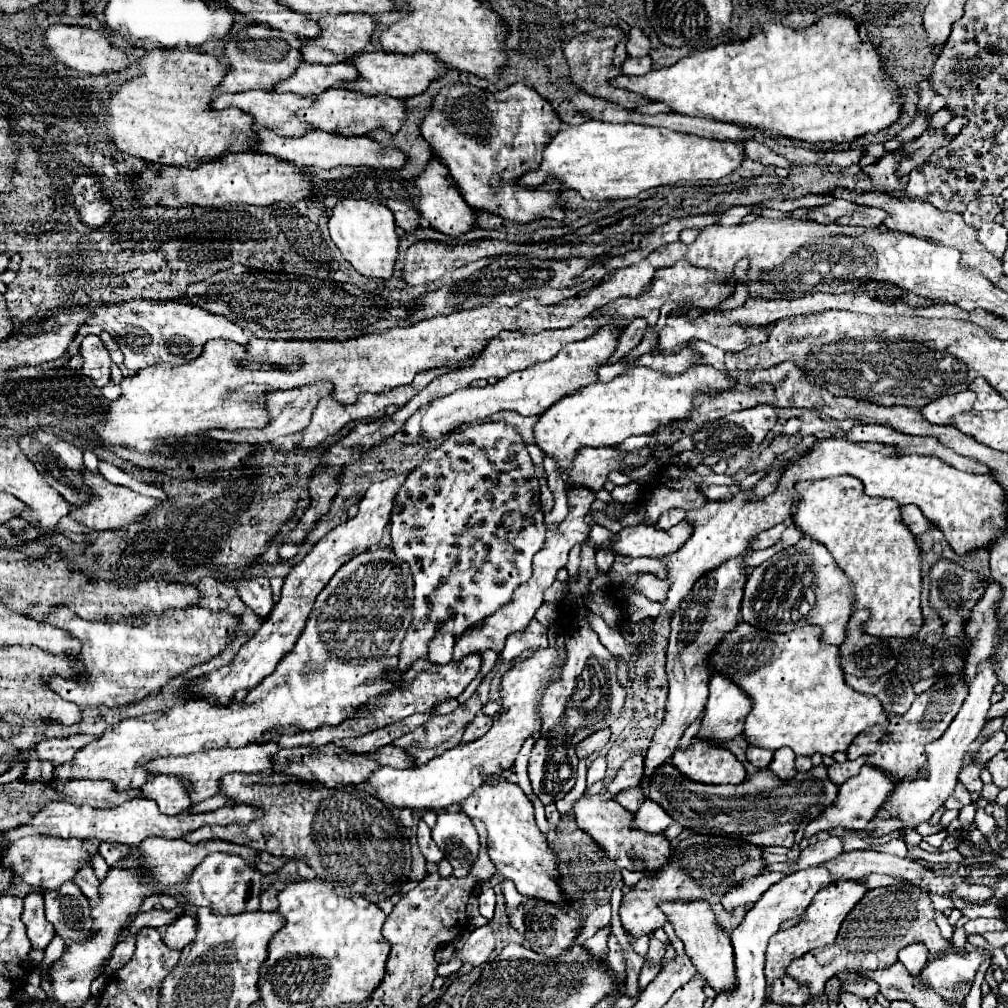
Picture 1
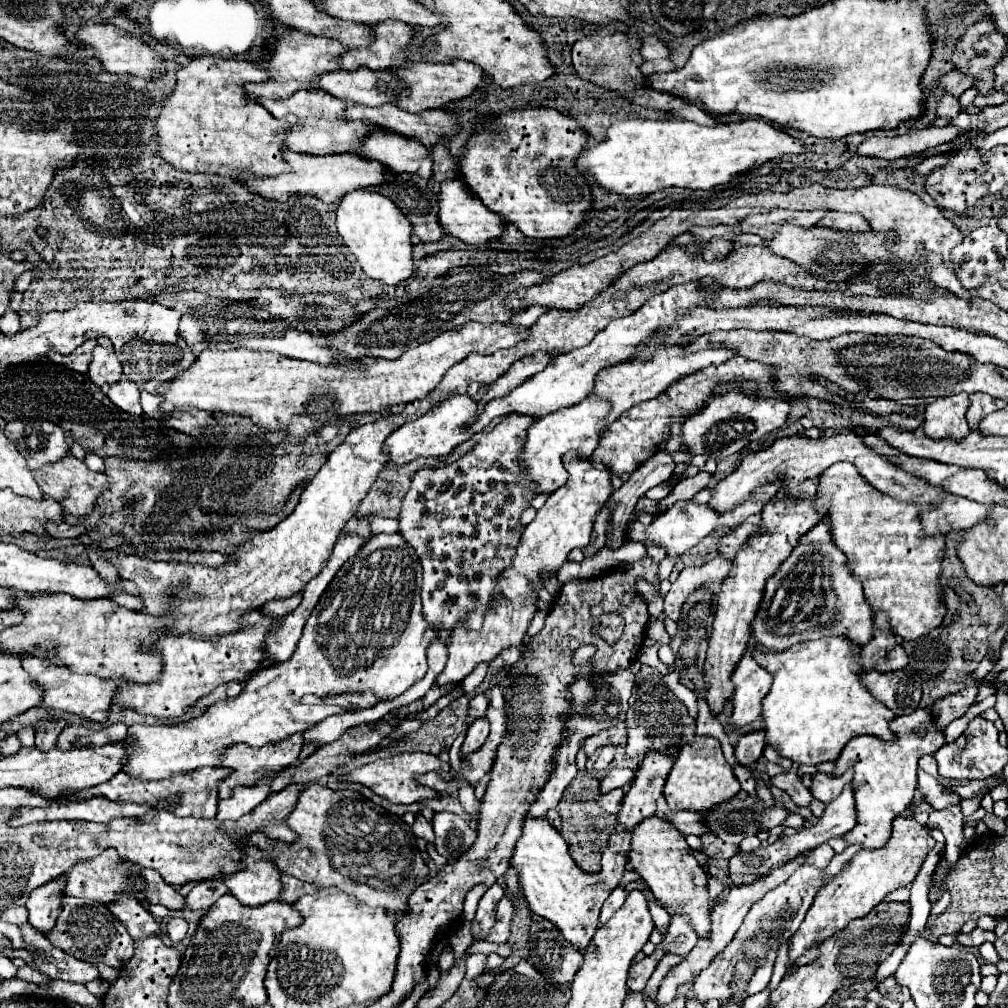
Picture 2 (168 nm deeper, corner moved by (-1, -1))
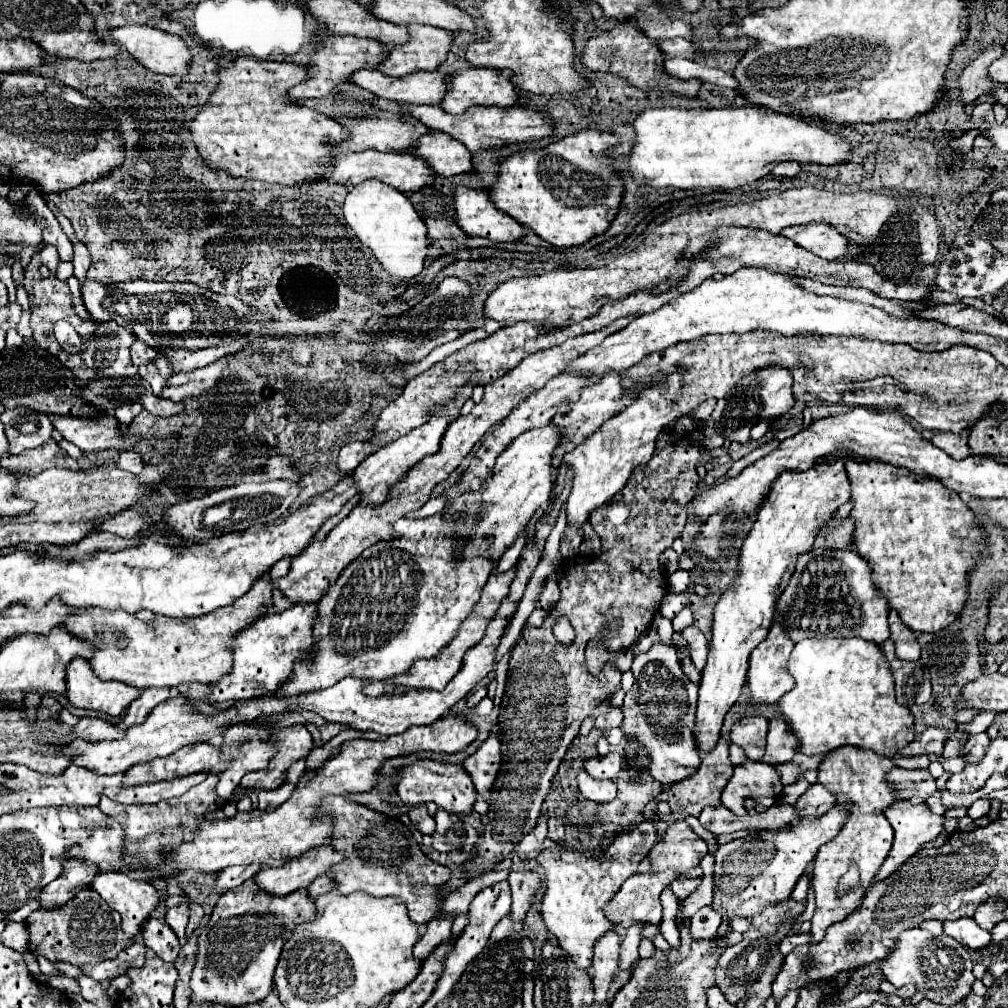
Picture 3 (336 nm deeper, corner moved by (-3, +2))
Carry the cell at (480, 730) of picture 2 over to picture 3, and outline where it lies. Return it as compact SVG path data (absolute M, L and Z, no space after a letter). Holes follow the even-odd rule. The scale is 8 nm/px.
M495 733L471 755L465 759L463 767L471 775L477 793L489 793L495 785L501 765L501 743Z

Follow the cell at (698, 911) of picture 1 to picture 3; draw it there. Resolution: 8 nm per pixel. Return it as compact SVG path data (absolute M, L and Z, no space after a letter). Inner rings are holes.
M687 821L673 823L667 829L667 835L655 843L651 849L653 871L677 869L679 873L697 867L707 855L707 843L689 827Z

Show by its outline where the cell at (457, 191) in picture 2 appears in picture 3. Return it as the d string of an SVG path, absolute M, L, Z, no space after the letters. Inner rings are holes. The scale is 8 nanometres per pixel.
M457 187L455 211L459 227L471 237L487 237L501 243L513 243L525 237L525 227L497 209L483 189Z

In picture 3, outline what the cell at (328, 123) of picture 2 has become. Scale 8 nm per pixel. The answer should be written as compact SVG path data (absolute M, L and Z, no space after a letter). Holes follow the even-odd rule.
M341 83L339 87L335 87L335 91L331 91L323 99L315 99L315 101L307 99L307 101L297 101L297 103L303 103L311 109L317 109L317 111L329 115L331 119L335 119L337 123L341 123L343 127L347 127L351 131L349 141L337 145L341 153L365 151L365 149L395 151L395 153L411 151L413 147L417 147L417 141L423 137L423 133L429 133L429 129L423 127L423 123L419 123L415 117L411 117L411 113L405 111L403 105L377 97L355 83Z

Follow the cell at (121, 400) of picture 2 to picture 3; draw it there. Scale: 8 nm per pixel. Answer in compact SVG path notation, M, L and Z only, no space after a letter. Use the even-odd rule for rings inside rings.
M131 403L131 405L119 407L119 411L115 411L115 417L117 417L117 421L121 425L129 425L141 411L143 411L143 405L141 403Z

